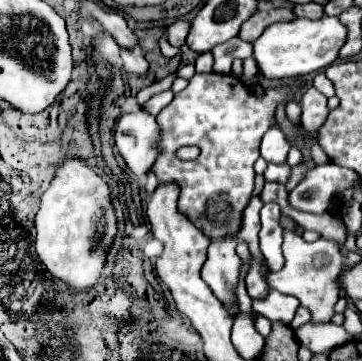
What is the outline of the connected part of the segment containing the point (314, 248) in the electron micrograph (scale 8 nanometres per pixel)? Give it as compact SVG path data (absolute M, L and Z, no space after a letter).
M283 233L283 257L283 269L279 273L271 273L271 287L281 293L297 297L301 305L311 311L311 323L329 323L335 315L333 307L339 299L339 287L335 279L343 269L343 255L339 245L327 239L307 243L297 233Z

